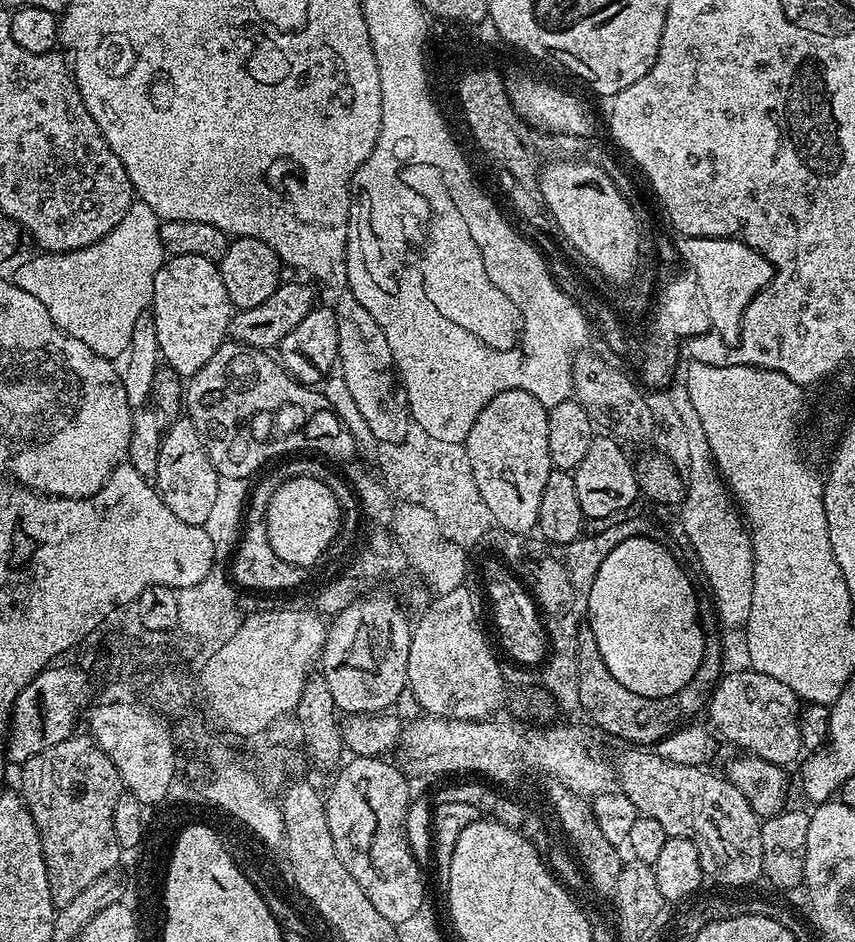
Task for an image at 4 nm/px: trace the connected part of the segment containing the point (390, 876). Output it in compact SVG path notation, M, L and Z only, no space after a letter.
M353 755L349 760L348 765L345 763L335 773L336 781L326 792L324 801L334 847L343 865L350 870L351 877L362 886L371 905L388 920L389 925L407 925L415 921L412 919L424 904L420 864L404 837L404 823L408 820L409 777L379 756Z

